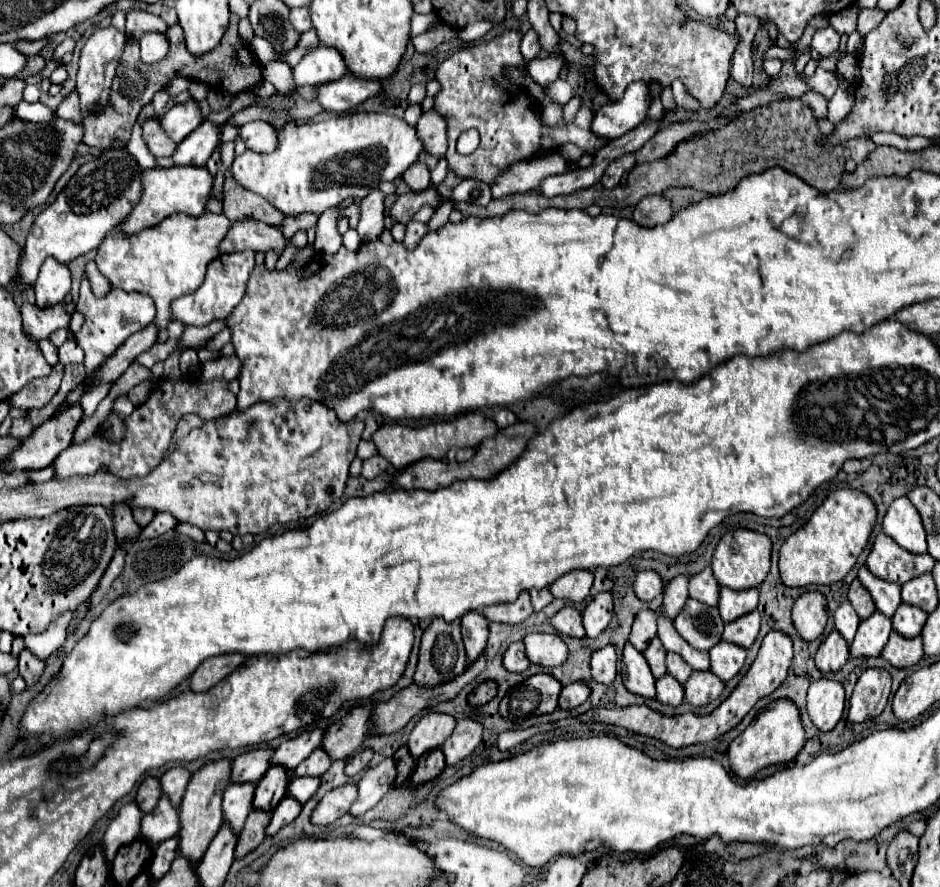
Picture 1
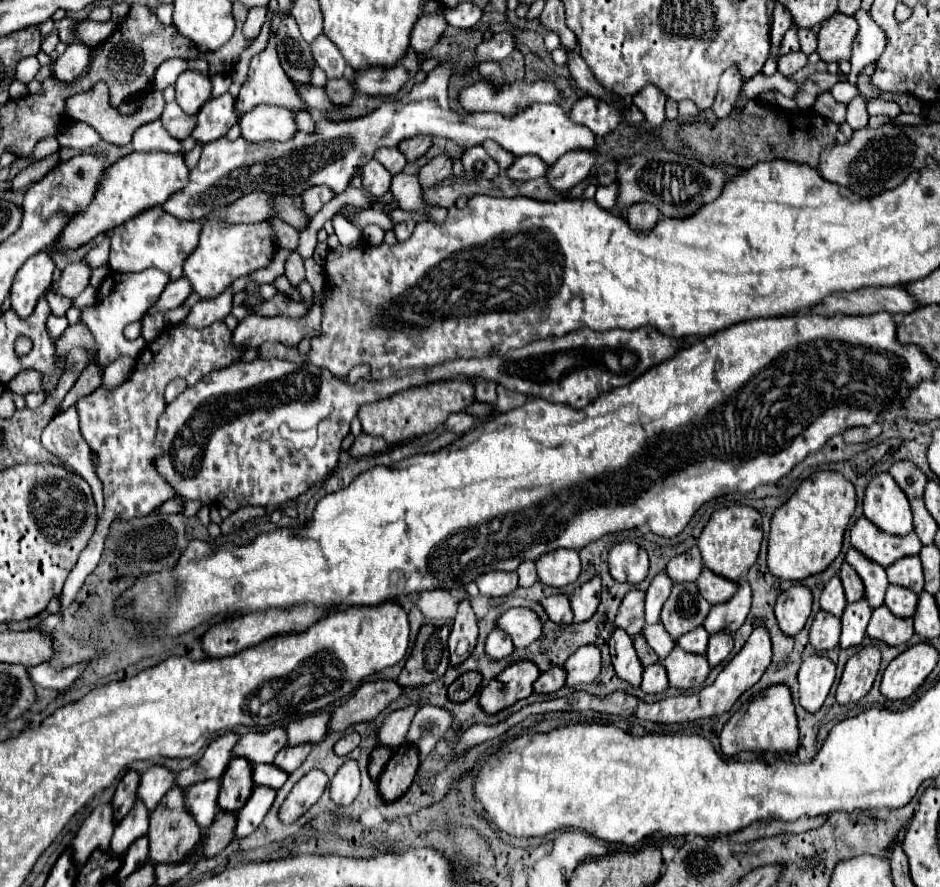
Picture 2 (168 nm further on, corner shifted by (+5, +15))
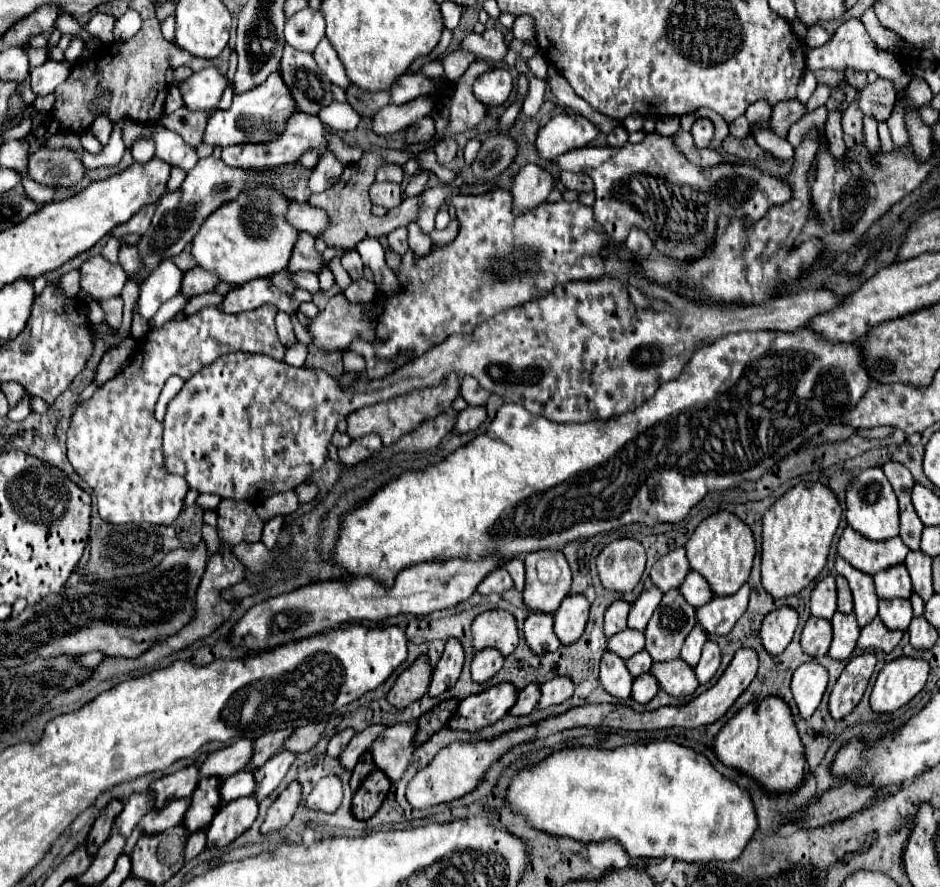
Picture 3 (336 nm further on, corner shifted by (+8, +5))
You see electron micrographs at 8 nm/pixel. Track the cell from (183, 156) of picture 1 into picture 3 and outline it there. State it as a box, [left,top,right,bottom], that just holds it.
[205,71,297,145]

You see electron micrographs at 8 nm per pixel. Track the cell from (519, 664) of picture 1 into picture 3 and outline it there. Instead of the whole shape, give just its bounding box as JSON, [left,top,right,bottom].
[471,651,503,683]

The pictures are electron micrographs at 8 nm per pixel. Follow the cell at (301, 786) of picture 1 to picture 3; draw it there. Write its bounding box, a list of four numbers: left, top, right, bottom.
[219,771,255,803]

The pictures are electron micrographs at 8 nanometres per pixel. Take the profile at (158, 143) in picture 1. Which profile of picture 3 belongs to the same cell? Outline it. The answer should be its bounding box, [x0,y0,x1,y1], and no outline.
[161,107,209,147]

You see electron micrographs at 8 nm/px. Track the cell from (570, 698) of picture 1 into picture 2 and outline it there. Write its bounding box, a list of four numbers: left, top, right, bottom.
[534,667,566,693]

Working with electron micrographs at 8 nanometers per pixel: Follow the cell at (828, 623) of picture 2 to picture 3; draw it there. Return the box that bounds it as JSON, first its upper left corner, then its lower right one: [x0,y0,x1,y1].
[801,617,831,657]

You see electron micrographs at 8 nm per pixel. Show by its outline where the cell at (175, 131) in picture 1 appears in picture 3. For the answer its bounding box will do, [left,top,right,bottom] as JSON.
[179,67,229,111]

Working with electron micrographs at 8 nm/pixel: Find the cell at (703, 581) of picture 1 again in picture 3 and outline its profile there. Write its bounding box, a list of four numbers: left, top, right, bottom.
[651,547,689,593]

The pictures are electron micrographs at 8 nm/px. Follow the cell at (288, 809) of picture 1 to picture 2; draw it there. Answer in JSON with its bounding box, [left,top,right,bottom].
[236,787,276,837]

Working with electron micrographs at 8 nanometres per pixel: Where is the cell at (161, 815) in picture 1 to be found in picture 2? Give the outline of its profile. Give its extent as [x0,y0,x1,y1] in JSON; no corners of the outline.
[110,801,150,855]

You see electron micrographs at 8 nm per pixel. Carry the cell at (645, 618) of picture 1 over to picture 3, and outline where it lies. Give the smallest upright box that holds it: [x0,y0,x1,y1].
[603,601,629,639]

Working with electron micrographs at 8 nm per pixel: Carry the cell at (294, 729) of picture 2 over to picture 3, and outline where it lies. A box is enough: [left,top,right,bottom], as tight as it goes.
[247,729,291,771]

